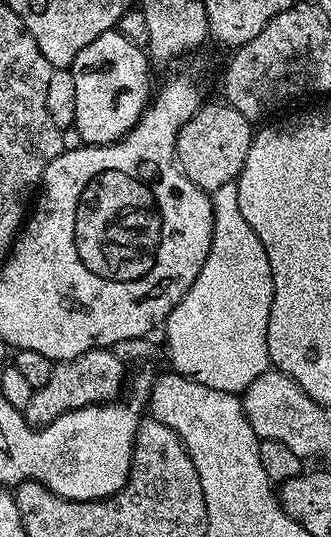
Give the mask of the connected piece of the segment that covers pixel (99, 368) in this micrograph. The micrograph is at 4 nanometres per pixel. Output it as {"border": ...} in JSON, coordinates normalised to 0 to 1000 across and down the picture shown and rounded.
{"border":[[[284,648],[218,670],[175,672],[148,711],[106,724],[100,741],[88,741],[88,756],[76,762],[82,788],[97,793],[139,793],[199,767],[272,752],[320,752],[344,747],[356,739],[347,736],[378,723],[372,687],[378,676],[329,648]]]}

